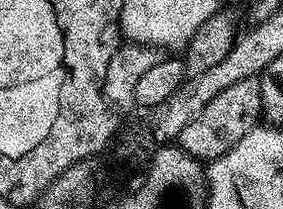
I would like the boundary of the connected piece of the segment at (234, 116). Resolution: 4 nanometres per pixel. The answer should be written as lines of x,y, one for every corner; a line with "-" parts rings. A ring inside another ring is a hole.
260,77
244,78
239,84
231,84
231,88
223,88
223,92
219,92
219,96
215,96
215,100
211,100
207,108
181,130
179,145
192,158
212,160
235,148
235,144
239,144
239,140
243,140
262,118

